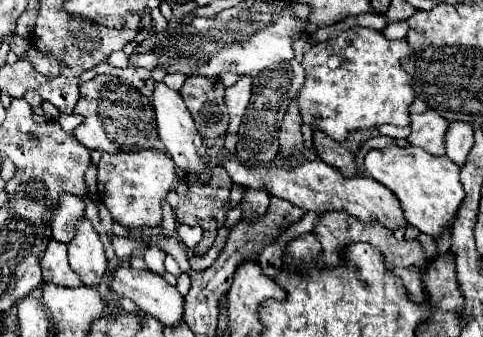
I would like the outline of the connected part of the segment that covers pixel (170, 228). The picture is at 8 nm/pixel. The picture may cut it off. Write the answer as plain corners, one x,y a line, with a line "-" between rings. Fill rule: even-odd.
166,201
162,205
162,211
164,211
162,225
160,227
146,227
146,229
142,229
144,233
148,233
148,235
174,235
174,231
176,231
176,219
174,219
174,211
170,209
170,205

